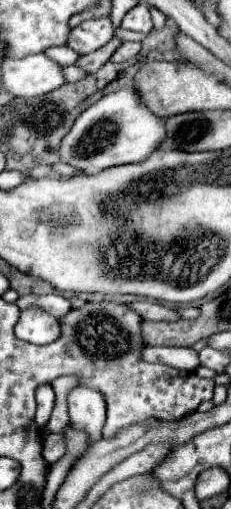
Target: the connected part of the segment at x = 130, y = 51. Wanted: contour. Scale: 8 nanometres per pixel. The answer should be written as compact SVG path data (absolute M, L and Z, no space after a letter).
M122 43L122 45L114 51L114 55L110 57L110 61L112 61L112 63L128 61L128 59L132 59L138 51L140 51L140 43Z

